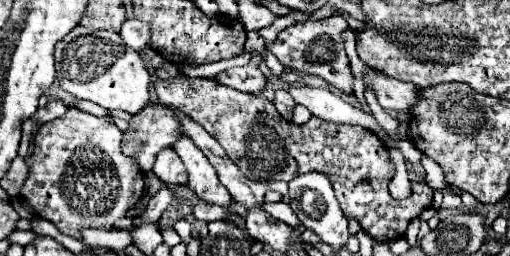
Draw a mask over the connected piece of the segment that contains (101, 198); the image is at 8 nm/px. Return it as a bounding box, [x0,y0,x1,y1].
[21,108,145,240]

